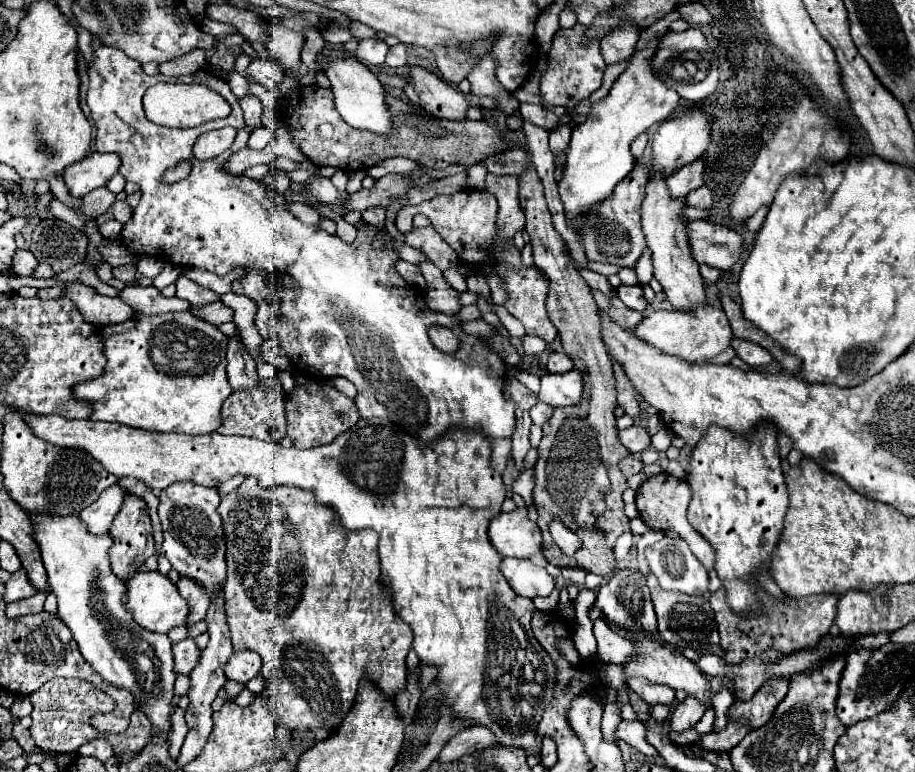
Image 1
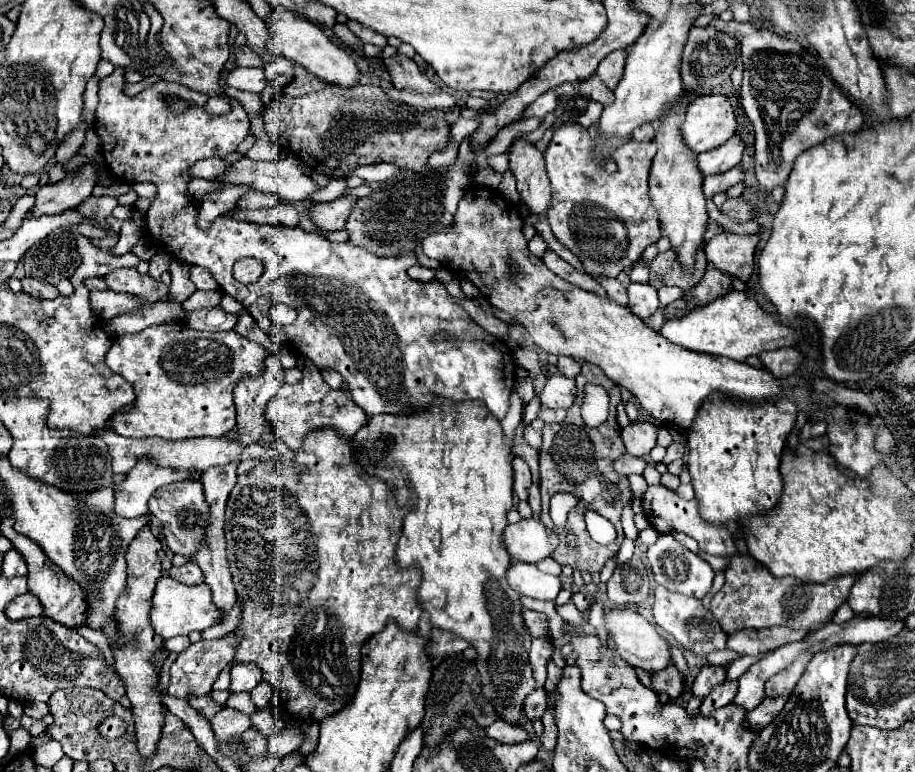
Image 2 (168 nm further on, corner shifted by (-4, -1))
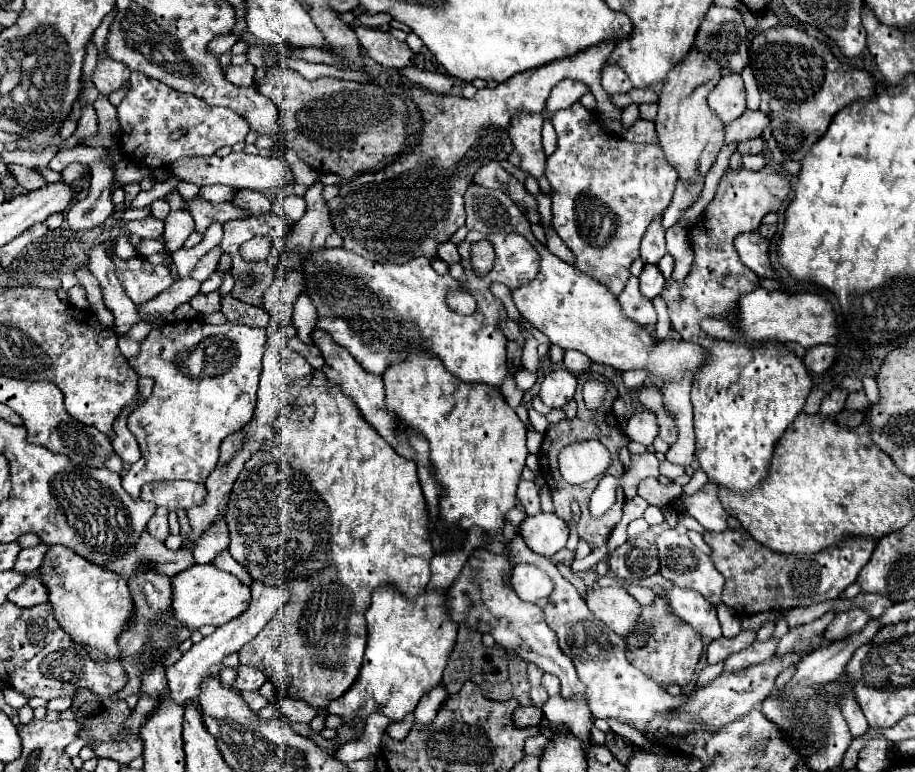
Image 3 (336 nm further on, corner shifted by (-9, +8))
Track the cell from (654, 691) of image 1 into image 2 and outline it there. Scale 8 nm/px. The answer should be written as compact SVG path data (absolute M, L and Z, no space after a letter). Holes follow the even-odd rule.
M669 662L667 668L659 672L645 672L639 668L637 676L643 684L647 684L647 688L653 688L655 692L667 692L673 700L683 692L685 686L685 678L673 662Z

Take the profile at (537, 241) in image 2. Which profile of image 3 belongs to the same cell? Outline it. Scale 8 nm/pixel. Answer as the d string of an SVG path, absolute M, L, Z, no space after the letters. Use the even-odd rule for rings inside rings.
M540 192L537 197L538 211L542 218L542 223L544 226L552 226L552 212L551 212L551 199L549 196Z

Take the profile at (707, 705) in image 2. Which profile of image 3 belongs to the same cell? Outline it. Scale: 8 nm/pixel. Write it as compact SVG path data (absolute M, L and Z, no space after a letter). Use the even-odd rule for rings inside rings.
M768 639L764 643L758 643L754 641L750 647L730 655L726 661L724 661L724 673L736 673L736 671L744 671L752 665L758 665L762 661L768 661L772 659L772 655L776 653L776 645L778 641L774 639Z

